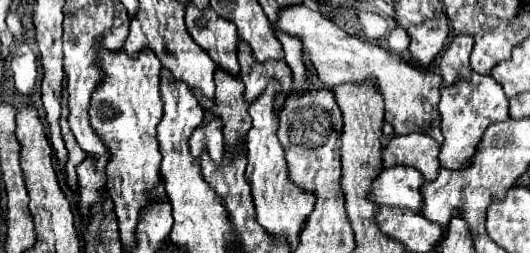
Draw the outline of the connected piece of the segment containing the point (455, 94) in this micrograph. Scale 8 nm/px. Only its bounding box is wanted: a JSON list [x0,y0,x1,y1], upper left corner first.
[439,72,509,170]

